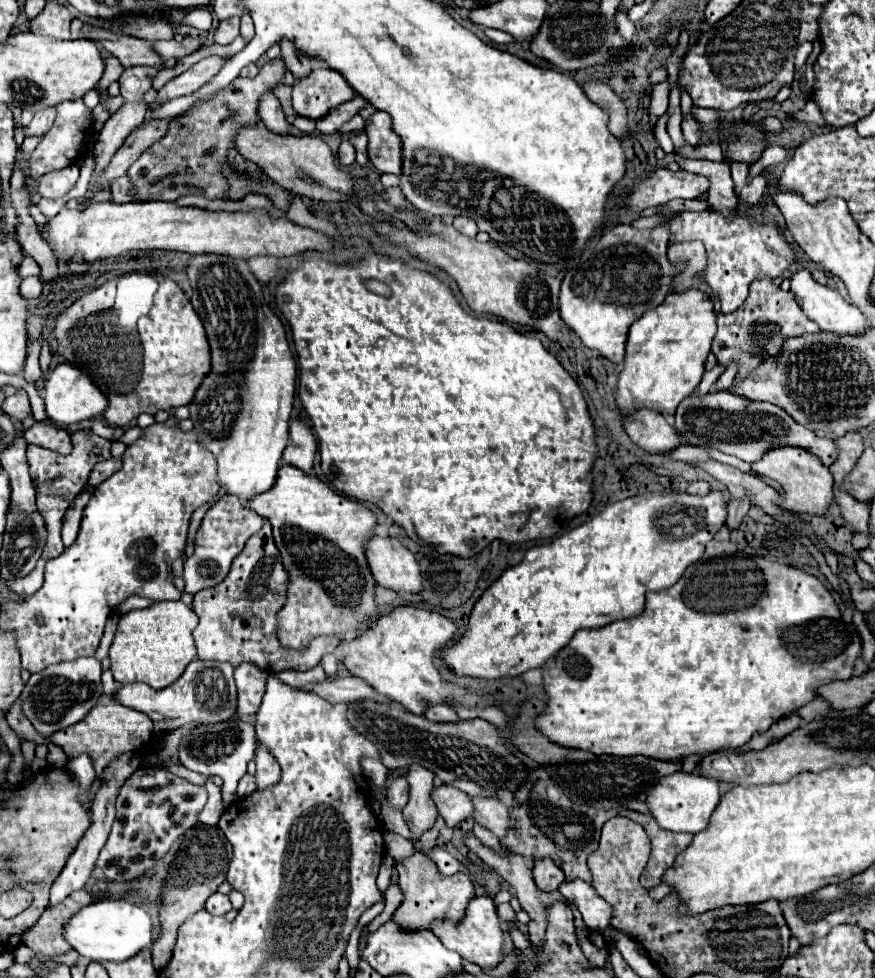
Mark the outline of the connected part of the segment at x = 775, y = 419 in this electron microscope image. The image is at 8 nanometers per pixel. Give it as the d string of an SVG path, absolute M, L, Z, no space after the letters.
M713 392L705 396L689 396L675 412L675 430L693 446L721 450L749 464L763 458L779 446L799 446L819 456L825 466L835 460L835 444L829 438L819 438L805 426L797 424L783 408L769 402L753 402L733 392Z

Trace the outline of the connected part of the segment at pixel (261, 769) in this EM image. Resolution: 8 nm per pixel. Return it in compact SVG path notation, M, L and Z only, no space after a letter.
M259 744L257 748L257 756L255 756L255 762L257 762L257 772L255 772L255 780L257 780L257 790L265 790L273 784L279 782L281 778L281 768L277 764L277 760L267 752L267 748L263 748Z

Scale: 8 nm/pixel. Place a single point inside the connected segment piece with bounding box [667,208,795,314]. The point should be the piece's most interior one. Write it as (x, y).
(739, 249)

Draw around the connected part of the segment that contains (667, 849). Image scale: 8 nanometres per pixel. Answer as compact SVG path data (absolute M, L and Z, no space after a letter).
M629 812L629 818L637 824L641 824L651 840L651 846L653 846L651 860L647 864L645 874L641 876L641 884L645 888L655 888L661 882L665 870L671 868L671 864L675 862L677 852L685 850L691 844L693 836L661 830L661 826L657 824L657 820L653 816L645 816L641 812Z

